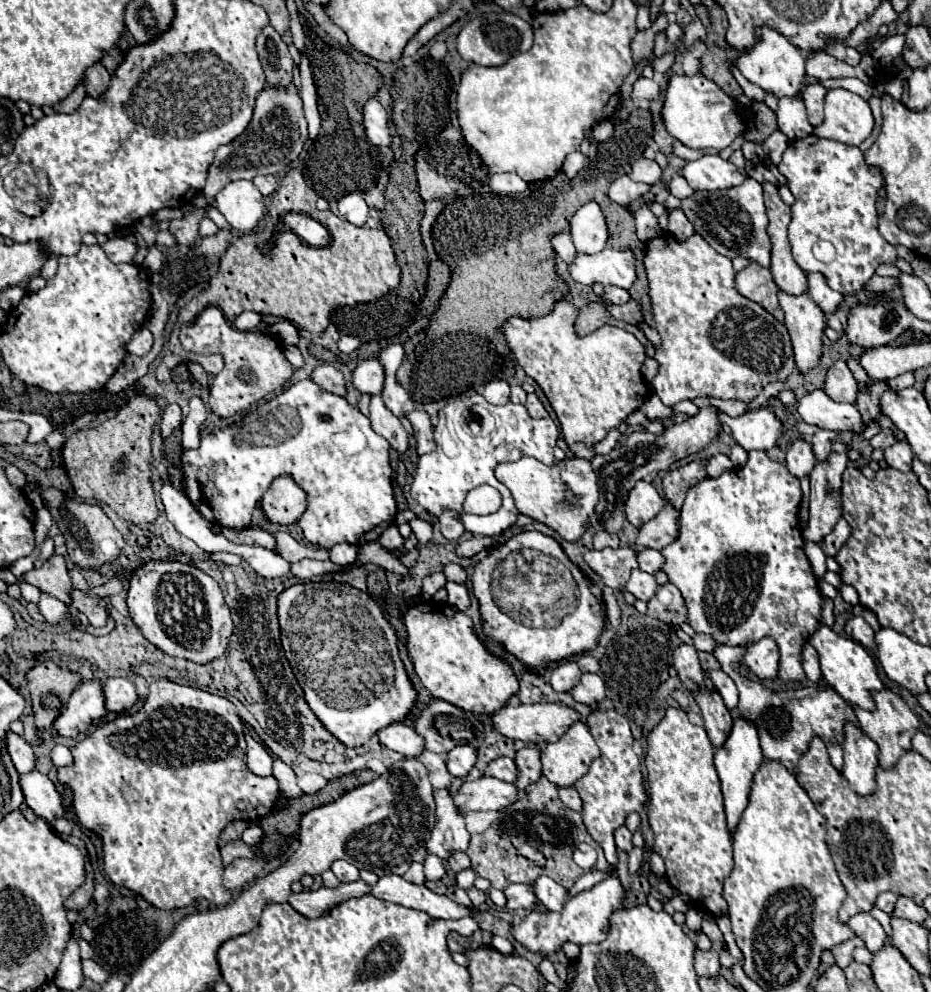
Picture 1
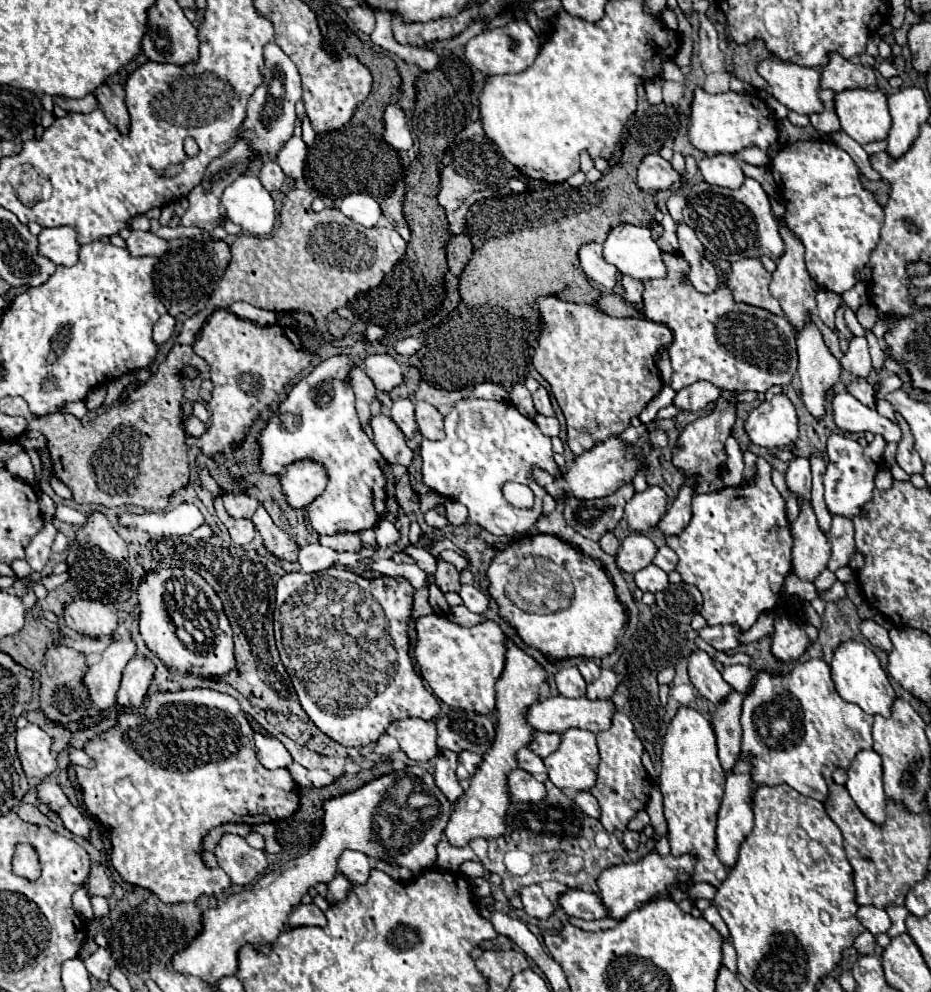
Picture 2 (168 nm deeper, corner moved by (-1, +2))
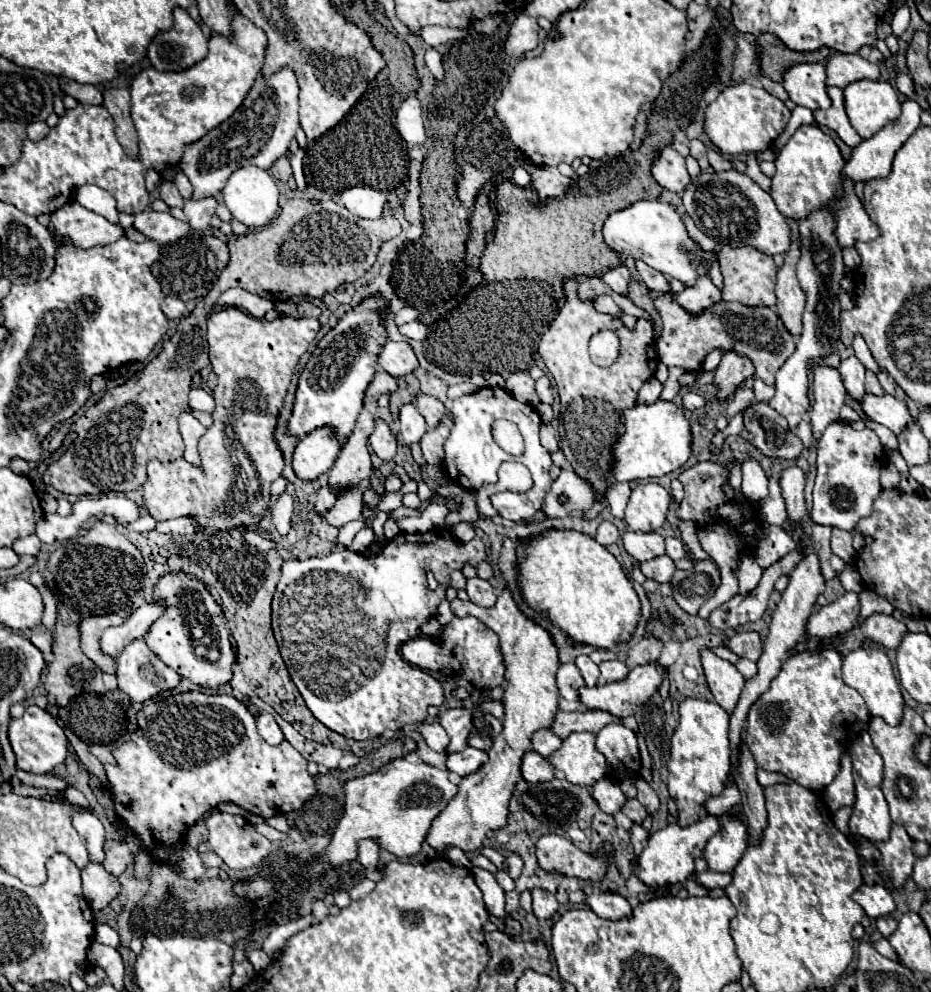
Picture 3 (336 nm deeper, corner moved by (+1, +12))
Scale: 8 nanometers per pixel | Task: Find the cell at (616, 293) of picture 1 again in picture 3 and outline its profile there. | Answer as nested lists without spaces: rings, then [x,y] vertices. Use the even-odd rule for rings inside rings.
[[[638,261],[636,267],[638,267],[638,273],[642,277],[642,283],[646,283],[652,293],[668,293],[670,291],[670,281],[660,271],[652,269],[644,261]]]

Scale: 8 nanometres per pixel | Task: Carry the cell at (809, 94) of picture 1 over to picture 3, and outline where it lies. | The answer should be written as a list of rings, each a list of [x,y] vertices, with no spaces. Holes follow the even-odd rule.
[[[828,87],[828,95],[832,99],[832,107],[826,109],[826,111],[822,111],[822,109],[814,111],[816,123],[822,125],[822,127],[832,129],[848,147],[856,147],[862,141],[862,137],[854,131],[854,127],[848,121],[848,115],[846,115],[846,109],[844,109],[842,89]]]

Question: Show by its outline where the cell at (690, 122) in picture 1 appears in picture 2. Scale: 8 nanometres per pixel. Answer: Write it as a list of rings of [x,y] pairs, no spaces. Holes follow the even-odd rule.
[[[696,87],[690,105],[688,139],[696,149],[712,155],[712,153],[736,153],[748,145],[756,145],[762,151],[768,151],[768,147],[776,143],[778,133],[774,127],[774,117],[762,99],[754,95],[740,95],[734,91],[712,95],[706,93],[702,87]]]

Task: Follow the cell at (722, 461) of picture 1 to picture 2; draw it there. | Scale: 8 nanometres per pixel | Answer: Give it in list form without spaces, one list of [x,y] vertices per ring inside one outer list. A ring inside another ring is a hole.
[[[728,437],[726,441],[726,465],[724,465],[724,473],[722,473],[722,483],[724,485],[734,485],[734,483],[742,483],[744,479],[744,461],[742,461],[742,451],[738,447],[738,441],[734,437]]]

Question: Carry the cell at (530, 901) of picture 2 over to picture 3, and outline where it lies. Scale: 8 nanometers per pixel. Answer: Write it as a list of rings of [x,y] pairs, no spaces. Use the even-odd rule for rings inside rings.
[[[532,889],[532,899],[534,899],[534,915],[538,919],[550,919],[560,909],[556,897],[544,889]]]

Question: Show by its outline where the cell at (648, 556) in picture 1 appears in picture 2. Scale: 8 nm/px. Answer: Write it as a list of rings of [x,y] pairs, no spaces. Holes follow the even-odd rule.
[[[662,545],[662,547],[658,549],[658,553],[656,553],[656,557],[652,559],[652,563],[654,563],[656,567],[660,567],[662,571],[670,573],[670,571],[674,571],[674,569],[676,569],[676,563],[678,563],[678,555],[676,555],[676,553],[674,553],[670,547]]]

